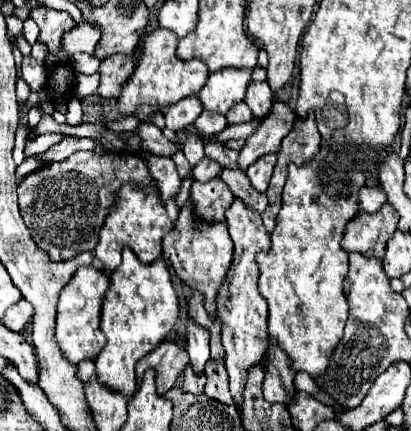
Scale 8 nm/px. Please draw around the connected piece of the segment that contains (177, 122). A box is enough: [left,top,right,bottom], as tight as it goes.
[164,95,203,132]

